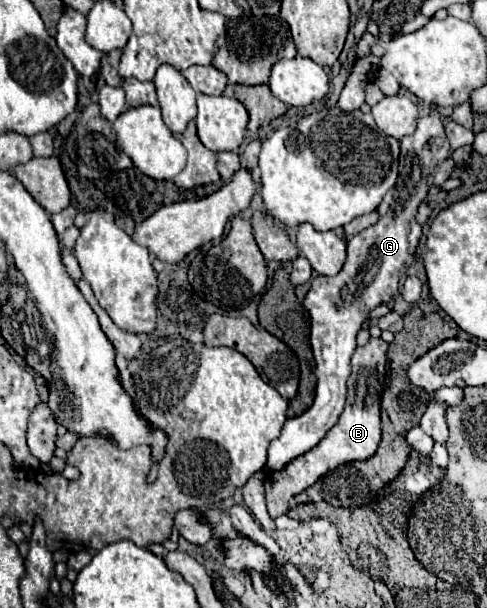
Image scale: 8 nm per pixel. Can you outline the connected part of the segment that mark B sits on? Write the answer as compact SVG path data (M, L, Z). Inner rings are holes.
M370 338L368 344L356 346L352 356L352 374L348 378L348 398L338 424L326 434L326 438L322 438L322 442L318 442L318 446L294 458L294 462L288 462L282 470L266 476L264 488L270 518L286 514L290 500L302 490L310 488L328 470L346 462L368 460L376 452L380 444L380 396L386 376L386 350L388 344L382 338ZM368 370L374 370L374 374L370 374Z

